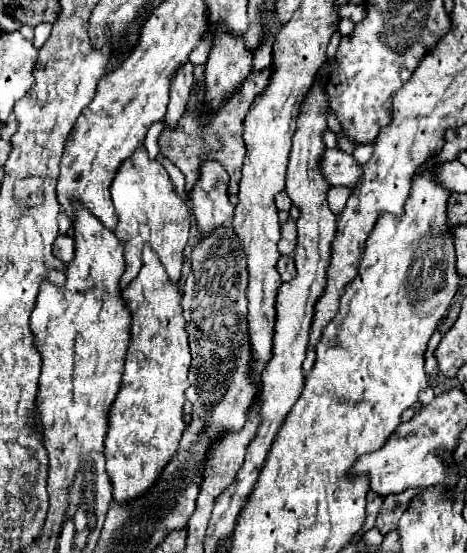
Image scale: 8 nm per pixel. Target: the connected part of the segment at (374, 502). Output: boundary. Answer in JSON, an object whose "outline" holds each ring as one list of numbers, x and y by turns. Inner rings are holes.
{"outline":[[368,492,368,502,366,502,366,522,364,522,362,532,374,528,374,520,376,520,376,514,378,514,382,502,384,502,382,496,378,496,378,494,374,494,374,492]]}

